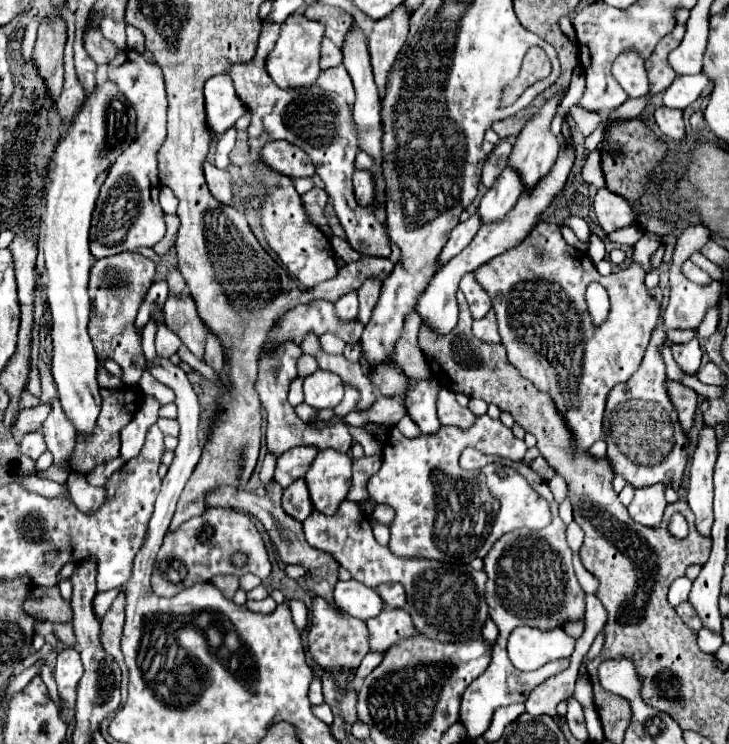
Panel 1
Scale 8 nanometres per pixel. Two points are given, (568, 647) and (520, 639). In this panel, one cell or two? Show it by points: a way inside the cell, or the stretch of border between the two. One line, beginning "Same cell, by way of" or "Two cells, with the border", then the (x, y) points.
Same cell, by way of (541, 648)

